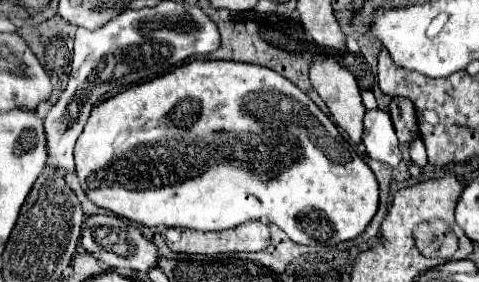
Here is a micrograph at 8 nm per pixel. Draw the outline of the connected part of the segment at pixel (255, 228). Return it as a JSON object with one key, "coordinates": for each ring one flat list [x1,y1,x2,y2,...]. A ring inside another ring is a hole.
{"coordinates":[[245,222,223,232,165,230,165,242,173,252,185,254,223,254,223,252,259,252,269,246,269,226,263,222]]}

